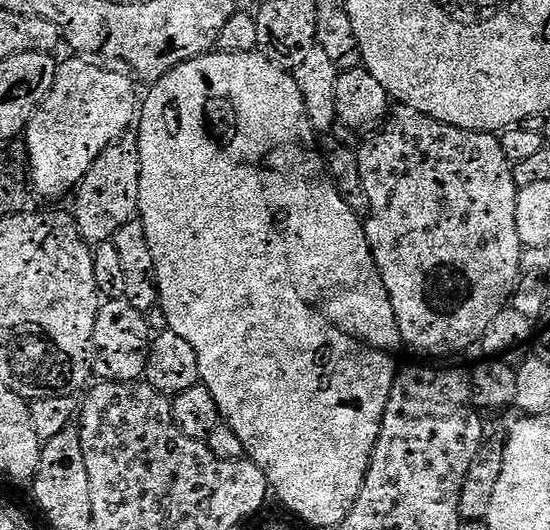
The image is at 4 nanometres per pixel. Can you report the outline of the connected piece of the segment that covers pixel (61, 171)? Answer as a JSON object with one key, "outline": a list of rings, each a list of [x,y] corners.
{"outline":[[[81,56],[71,57],[71,62],[62,62],[50,94],[43,100],[32,120],[26,125],[26,154],[28,159],[28,181],[37,197],[62,198],[66,193],[81,186],[92,164],[113,142],[127,133],[130,125],[135,125],[136,111],[140,106],[140,94],[134,91],[135,79],[118,68],[103,68]]]}

